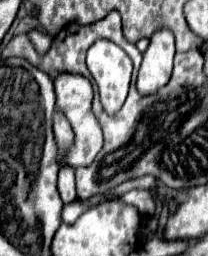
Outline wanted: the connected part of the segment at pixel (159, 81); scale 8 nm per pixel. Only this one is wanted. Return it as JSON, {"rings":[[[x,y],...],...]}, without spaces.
{"rings":[[[158,29],[150,37],[150,45],[144,53],[138,71],[138,91],[140,95],[152,95],[170,81],[174,59],[174,37],[168,29]]]}

